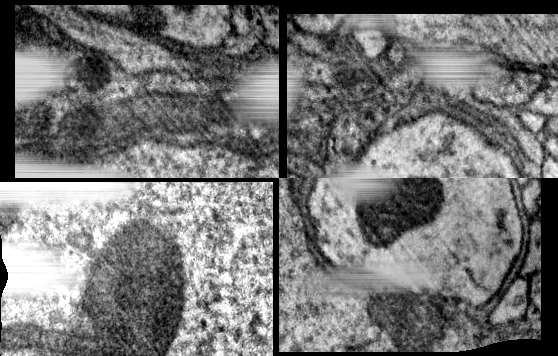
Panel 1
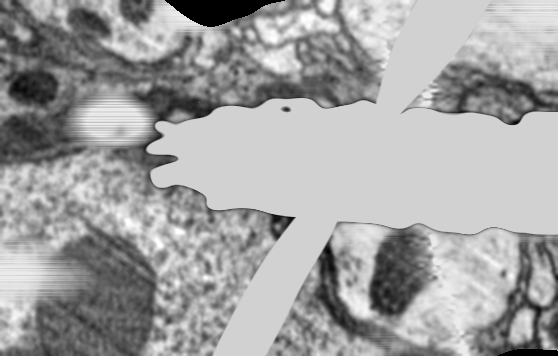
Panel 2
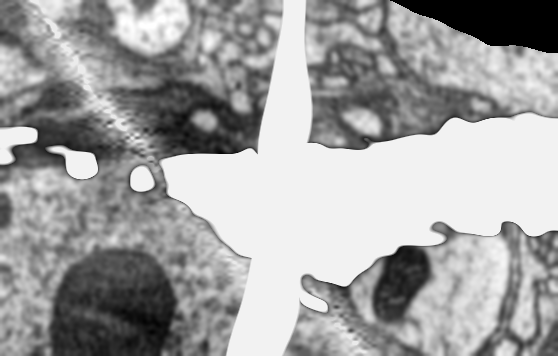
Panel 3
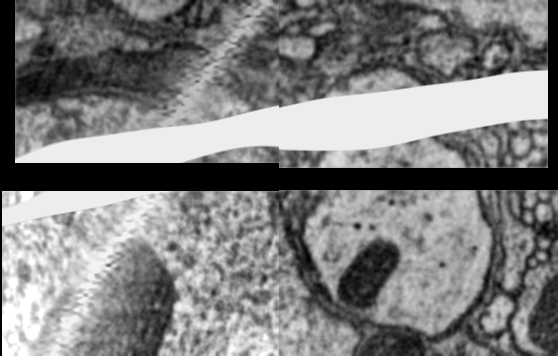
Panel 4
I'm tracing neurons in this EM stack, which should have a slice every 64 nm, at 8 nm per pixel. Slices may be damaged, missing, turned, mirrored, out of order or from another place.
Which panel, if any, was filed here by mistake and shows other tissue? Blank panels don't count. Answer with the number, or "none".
none

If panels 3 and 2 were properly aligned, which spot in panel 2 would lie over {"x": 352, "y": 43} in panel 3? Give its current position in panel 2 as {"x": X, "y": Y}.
{"x": 314, "y": 25}

